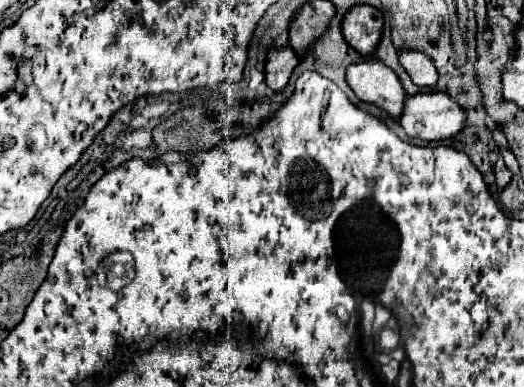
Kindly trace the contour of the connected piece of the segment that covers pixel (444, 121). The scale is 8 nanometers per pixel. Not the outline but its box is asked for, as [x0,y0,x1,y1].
[399,92,465,140]

